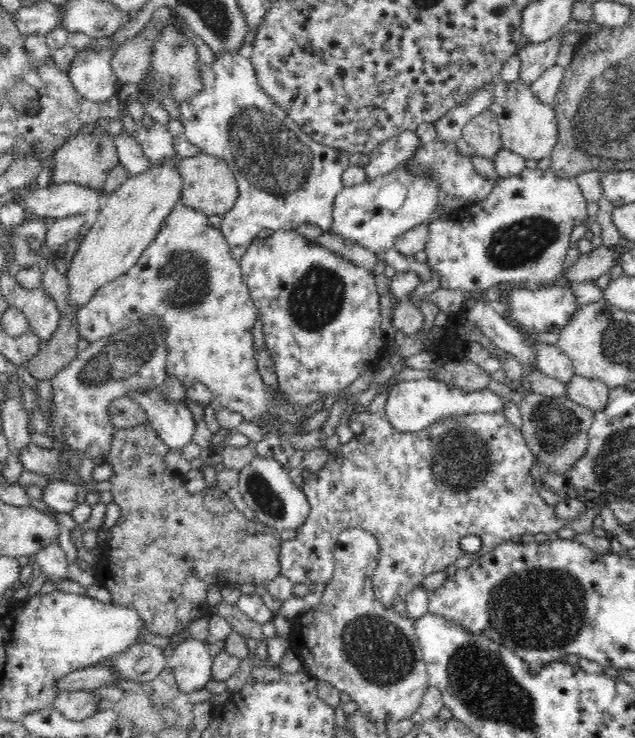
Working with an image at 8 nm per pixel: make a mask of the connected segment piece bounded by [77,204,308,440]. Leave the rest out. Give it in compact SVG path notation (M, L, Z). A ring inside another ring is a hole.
M180 204L164 221L155 242L143 252L139 262L125 275L99 288L96 294L79 308L77 323L81 338L93 343L130 326L136 320L144 321L148 316L155 316L155 320L161 318L163 326L167 328L165 341L168 377L175 376L181 387L186 388L189 388L194 380L207 384L213 399L220 403L222 409L238 412L246 421L262 428L262 440L266 440L268 436L299 436L296 426L306 420L307 405L296 404L279 386L277 390L266 388L258 372L258 354L252 338L252 328L258 320L258 315L248 285L243 281L240 263L232 257L230 247L220 229L212 227L204 213L187 209L185 205Z

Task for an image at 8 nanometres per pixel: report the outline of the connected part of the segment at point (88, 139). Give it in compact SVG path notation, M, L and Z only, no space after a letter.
M82 133L72 137L66 144L56 151L55 170L51 183L74 183L90 188L102 189L105 185L108 173L119 162L119 154L115 146L115 139L110 135L95 133Z

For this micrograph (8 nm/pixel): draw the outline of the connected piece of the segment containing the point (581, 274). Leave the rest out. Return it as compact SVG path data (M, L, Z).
M600 245L589 253L581 255L564 276L573 285L596 280L602 274L609 273L610 269L615 266L615 261L616 255L614 255L614 251L604 245Z

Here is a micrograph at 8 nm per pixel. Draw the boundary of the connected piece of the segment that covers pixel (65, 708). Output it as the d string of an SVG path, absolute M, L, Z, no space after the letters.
M59 690L48 707L56 709L68 720L81 721L94 715L99 700L92 691L65 692Z

